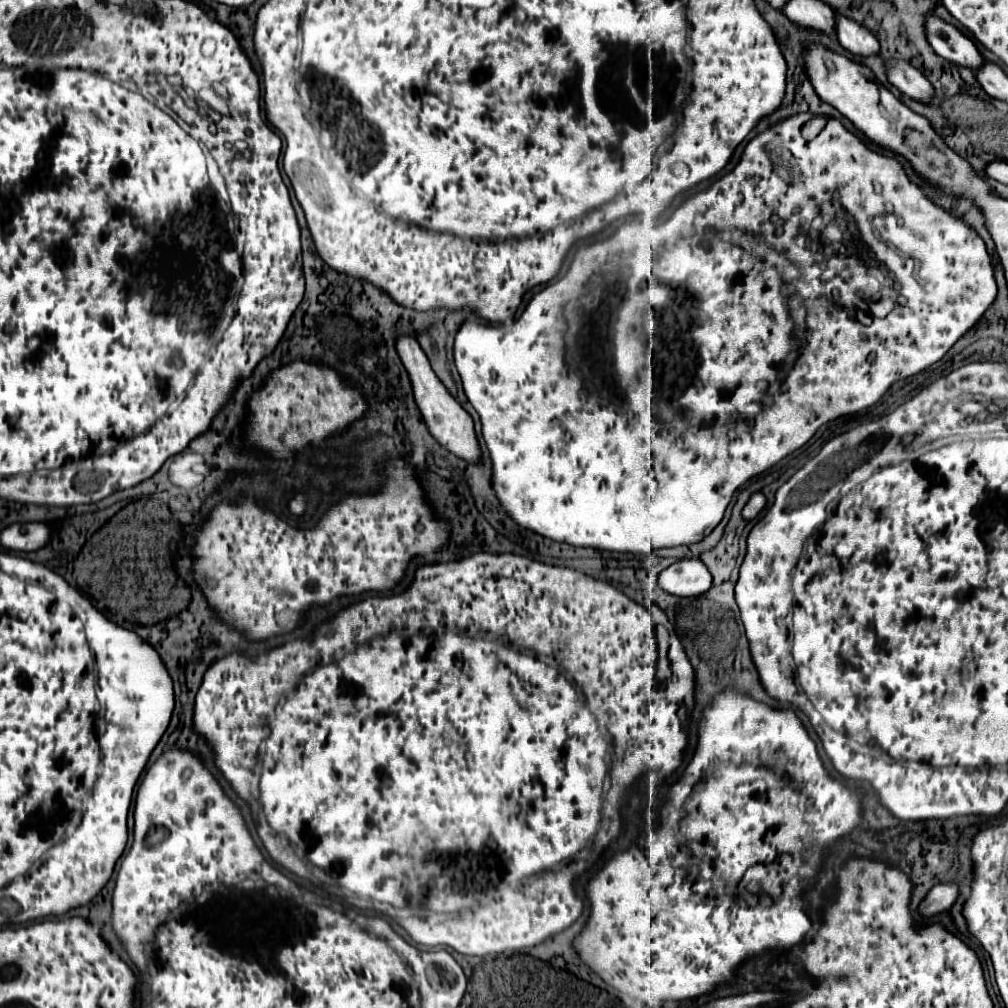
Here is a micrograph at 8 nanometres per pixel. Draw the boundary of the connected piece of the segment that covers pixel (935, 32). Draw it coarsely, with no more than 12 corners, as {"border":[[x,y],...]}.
{"border":[[928,17],[928,43],[950,63],[978,71],[984,59],[956,27]]}

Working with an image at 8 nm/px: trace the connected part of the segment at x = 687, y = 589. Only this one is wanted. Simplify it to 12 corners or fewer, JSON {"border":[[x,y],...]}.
{"border":[[682,559],[660,573],[670,595],[694,597],[712,587],[700,559]]}

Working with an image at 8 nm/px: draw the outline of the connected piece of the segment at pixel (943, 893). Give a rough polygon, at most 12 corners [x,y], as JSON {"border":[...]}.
{"border":[[936,885],[918,907],[922,917],[948,911],[956,901],[958,887]]}

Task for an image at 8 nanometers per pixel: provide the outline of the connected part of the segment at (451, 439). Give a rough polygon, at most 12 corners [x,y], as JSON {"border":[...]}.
{"border":[[398,339],[430,435],[472,465],[474,421],[446,391],[416,339]]}

